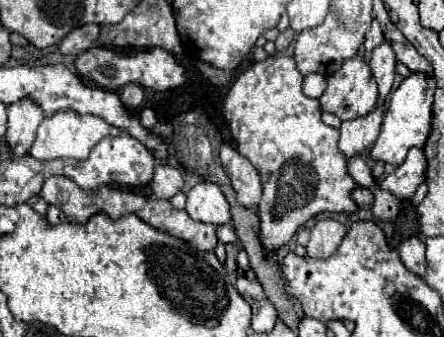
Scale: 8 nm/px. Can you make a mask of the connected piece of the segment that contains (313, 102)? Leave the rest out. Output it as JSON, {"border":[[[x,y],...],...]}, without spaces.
{"border":[[[271,55],[261,63],[255,63],[241,73],[231,85],[225,101],[223,115],[229,121],[231,137],[237,143],[237,151],[247,157],[261,175],[263,197],[259,203],[261,217],[261,243],[271,253],[285,245],[299,227],[319,213],[355,213],[357,203],[351,199],[351,191],[359,185],[347,173],[347,159],[341,155],[337,141],[339,131],[321,121],[321,107],[317,99],[305,97],[301,91],[303,75],[297,71],[293,57]]]}

